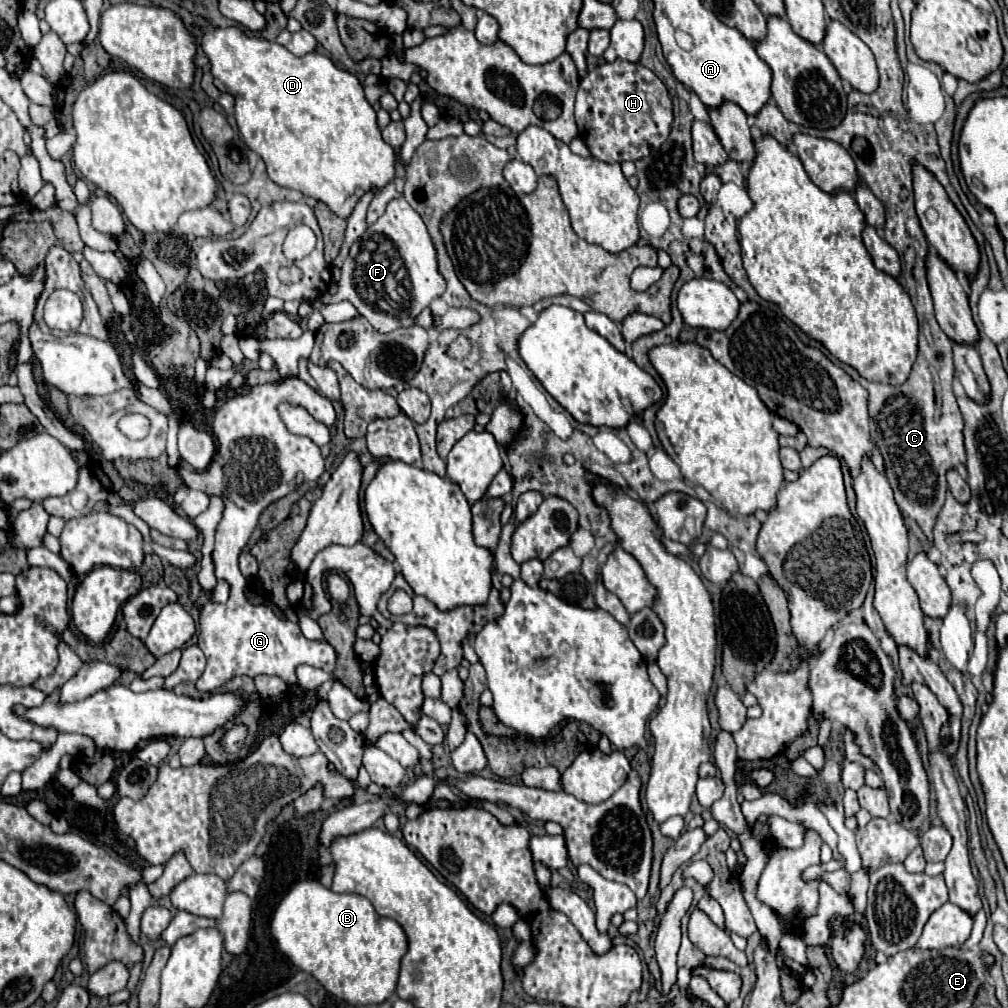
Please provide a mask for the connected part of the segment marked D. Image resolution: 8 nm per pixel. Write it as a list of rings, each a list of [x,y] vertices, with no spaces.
[[[234,26],[206,30],[202,50],[210,58],[218,90],[230,92],[236,100],[234,114],[246,144],[266,162],[268,174],[278,186],[312,196],[324,202],[336,216],[348,218],[366,192],[372,188],[380,190],[394,180],[396,150],[382,140],[376,112],[364,98],[358,76],[338,68],[328,56],[314,52],[298,58],[278,42],[246,36]]]

